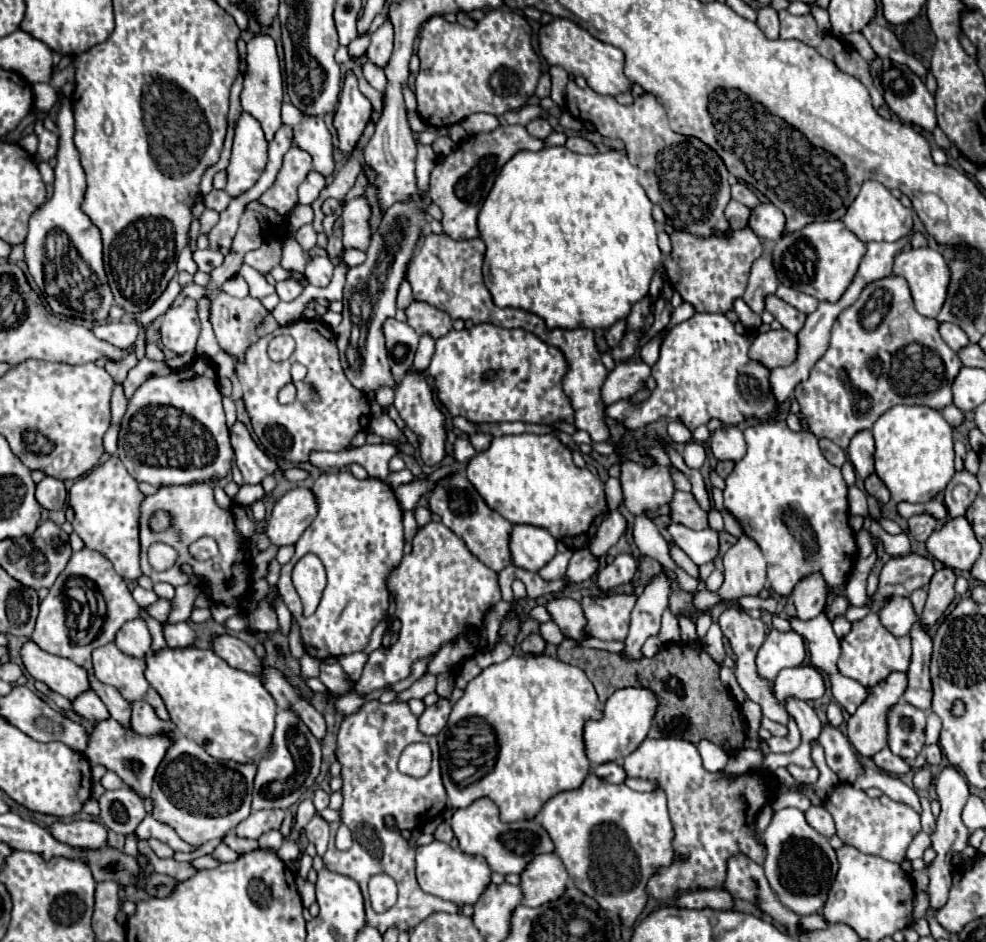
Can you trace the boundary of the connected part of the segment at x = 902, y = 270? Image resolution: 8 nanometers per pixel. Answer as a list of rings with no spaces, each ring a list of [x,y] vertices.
[[[907,248],[895,256],[893,274],[907,280],[911,296],[915,298],[915,308],[923,316],[935,318],[945,302],[947,286],[949,286],[949,266],[945,258],[933,248]]]

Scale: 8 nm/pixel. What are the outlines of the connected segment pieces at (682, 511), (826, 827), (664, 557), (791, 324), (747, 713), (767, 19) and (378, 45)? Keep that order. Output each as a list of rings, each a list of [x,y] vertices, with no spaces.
[[[677,490],[673,494],[669,508],[671,508],[671,520],[677,524],[683,524],[691,530],[703,530],[709,526],[707,512],[699,508],[699,504],[691,492]]]
[[[811,806],[805,812],[805,820],[809,822],[809,826],[813,826],[825,838],[831,838],[835,834],[835,822],[823,806]]]
[[[633,526],[633,538],[643,556],[655,558],[657,562],[661,562],[661,566],[669,570],[675,566],[675,562],[669,556],[669,544],[661,536],[657,526]]]
[[[775,294],[765,296],[765,308],[767,308],[767,312],[771,312],[775,316],[775,320],[781,322],[783,328],[787,328],[793,334],[797,334],[801,330],[801,326],[805,324],[805,318],[807,318],[805,314],[801,314],[799,310],[795,310],[793,306],[789,306],[781,298],[777,298]]]
[[[747,699],[742,704],[742,714],[748,724],[749,738],[751,740],[759,740],[757,728],[759,728],[759,720],[761,720],[761,708],[757,706],[757,703]]]
[[[763,6],[757,18],[757,26],[763,30],[763,34],[771,40],[779,38],[779,18],[777,18],[777,10],[773,6]]]
[[[387,20],[377,32],[371,34],[371,44],[367,48],[367,58],[383,68],[389,62],[389,56],[393,52],[393,26]]]

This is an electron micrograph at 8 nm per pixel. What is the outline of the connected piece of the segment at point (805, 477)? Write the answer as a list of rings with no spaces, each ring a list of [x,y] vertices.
[[[783,420],[745,428],[745,442],[745,458],[735,464],[725,480],[725,508],[739,520],[743,532],[759,544],[767,560],[767,580],[773,590],[779,596],[791,596],[795,584],[811,572],[821,572],[829,588],[845,584],[857,558],[857,544],[847,522],[847,484],[841,476],[841,468],[825,460],[811,432],[791,432]]]

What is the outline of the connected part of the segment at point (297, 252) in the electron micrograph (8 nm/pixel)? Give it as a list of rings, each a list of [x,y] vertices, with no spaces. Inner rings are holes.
[[[285,238],[283,242],[283,260],[281,260],[281,266],[289,272],[301,272],[305,270],[305,252],[301,250],[301,246],[291,240],[291,238]]]

